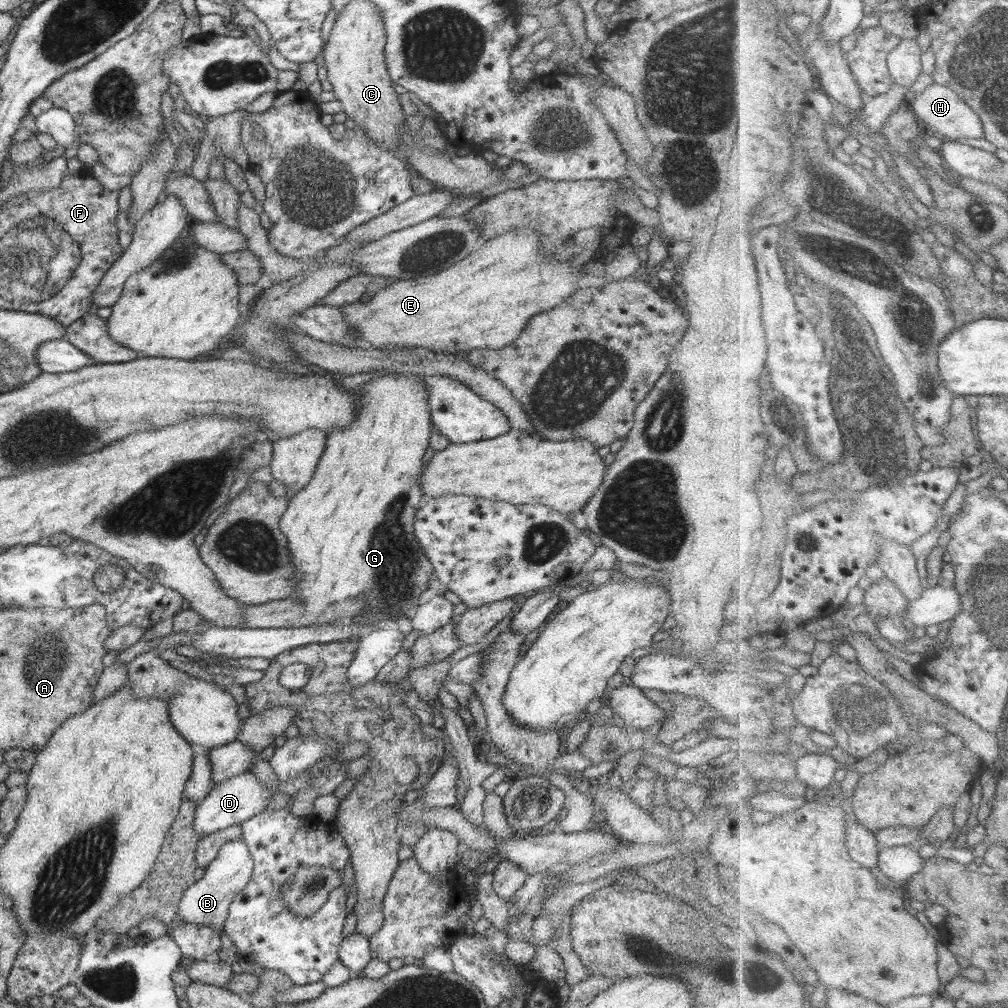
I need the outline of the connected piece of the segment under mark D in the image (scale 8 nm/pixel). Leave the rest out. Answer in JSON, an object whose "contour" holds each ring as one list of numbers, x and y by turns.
{"contour":[[250,770,222,783,216,783,213,787,213,790,196,808,194,831,198,834,210,835,240,825,256,816,256,814,266,811,270,797,278,794,274,791,274,786,260,784,255,774]]}

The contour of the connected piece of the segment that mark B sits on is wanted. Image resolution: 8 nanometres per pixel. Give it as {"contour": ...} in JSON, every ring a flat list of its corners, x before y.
{"contour":[[236,839,234,842,226,842,217,858,205,867,202,878,188,887,179,902,176,919,168,927,166,935,169,937,177,924,198,924,202,927,222,930,222,926,228,918,230,903,234,897,248,884,254,869,254,860,248,850,244,839]]}

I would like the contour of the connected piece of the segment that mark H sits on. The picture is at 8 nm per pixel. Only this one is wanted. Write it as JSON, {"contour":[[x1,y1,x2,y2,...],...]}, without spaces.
{"contour":[[934,82,923,93,915,96,913,101,914,112,926,124,925,127,942,132,954,140,956,138,987,138,983,118,951,86]]}

